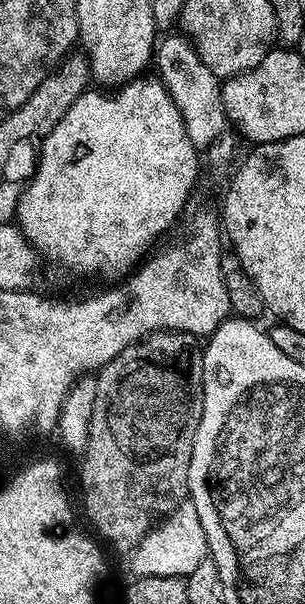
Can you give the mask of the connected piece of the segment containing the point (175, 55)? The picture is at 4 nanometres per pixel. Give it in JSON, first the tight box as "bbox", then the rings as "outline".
{"bbox":[154,33,226,149],"outline":[[[183,33],[168,35],[165,39],[163,36],[154,52],[154,71],[166,85],[174,105],[178,105],[178,113],[182,113],[182,121],[186,121],[186,133],[190,133],[190,141],[197,149],[211,147],[226,131],[220,92],[222,83],[214,73],[210,73],[210,69],[206,69],[206,65],[202,65],[202,57],[198,57],[191,39]]]}

